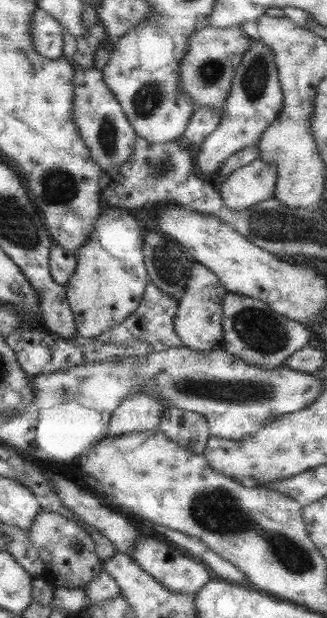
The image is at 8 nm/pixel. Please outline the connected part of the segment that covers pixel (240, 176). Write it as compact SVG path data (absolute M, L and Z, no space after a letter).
M261 158L231 172L221 182L221 198L233 210L247 210L269 198L275 199L277 165Z

